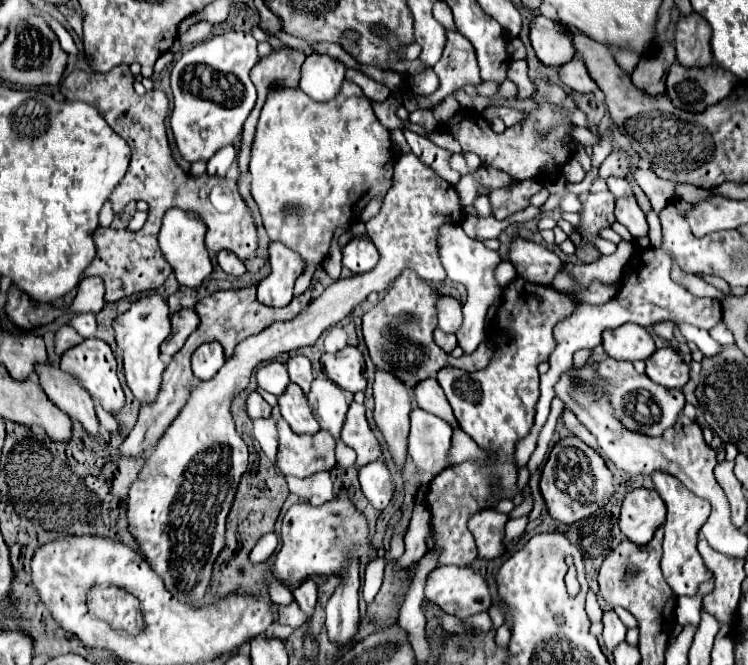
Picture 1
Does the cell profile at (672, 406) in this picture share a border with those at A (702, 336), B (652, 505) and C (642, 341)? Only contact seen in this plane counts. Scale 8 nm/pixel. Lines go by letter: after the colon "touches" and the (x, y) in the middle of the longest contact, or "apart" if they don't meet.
A: apart
B: apart
C: touches (619, 359)

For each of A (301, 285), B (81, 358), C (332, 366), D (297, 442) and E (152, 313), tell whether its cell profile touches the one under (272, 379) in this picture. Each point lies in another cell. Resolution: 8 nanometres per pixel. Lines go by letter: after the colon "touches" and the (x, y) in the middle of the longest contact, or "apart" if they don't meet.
A: apart
B: apart
C: apart
D: apart
E: apart

